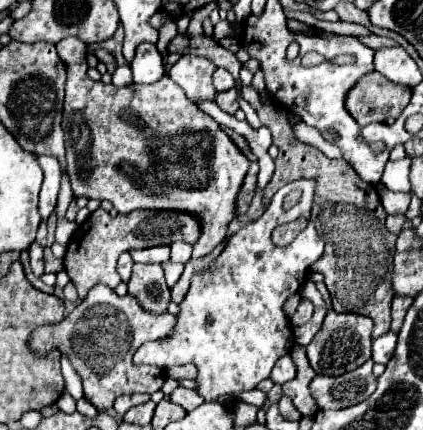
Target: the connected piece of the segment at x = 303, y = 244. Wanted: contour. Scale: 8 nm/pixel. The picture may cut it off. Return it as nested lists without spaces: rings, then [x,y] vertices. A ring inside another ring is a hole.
[[[296,180],[280,188],[266,212],[238,230],[210,268],[192,278],[172,334],[142,344],[134,354],[134,364],[150,364],[168,370],[170,366],[192,362],[198,368],[196,392],[204,402],[214,402],[226,394],[254,390],[258,382],[268,378],[276,360],[288,354],[294,344],[282,304],[290,294],[298,292],[310,266],[324,252],[324,240],[318,236],[312,222],[308,222],[296,240],[284,248],[276,246],[270,234],[284,222],[292,222],[300,216],[310,218],[312,196],[314,182],[310,180]],[[292,190],[300,190],[302,198],[296,206],[284,210],[284,198]],[[206,316],[210,316],[212,322],[208,322]]]

